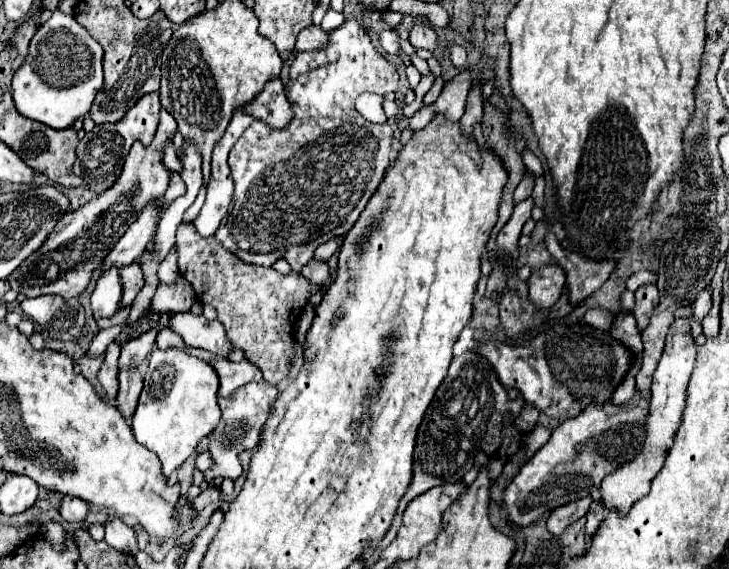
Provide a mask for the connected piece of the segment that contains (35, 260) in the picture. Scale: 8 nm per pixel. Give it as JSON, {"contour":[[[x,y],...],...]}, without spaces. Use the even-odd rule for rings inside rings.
{"contour":[[[161,109],[161,121],[157,127],[157,133],[149,147],[141,147],[141,143],[133,143],[121,177],[117,183],[93,197],[87,205],[79,207],[77,211],[65,213],[59,221],[53,233],[49,233],[49,239],[33,253],[13,275],[9,275],[9,285],[13,291],[25,295],[25,297],[39,297],[39,295],[61,295],[63,299],[71,299],[81,295],[89,281],[93,271],[97,271],[107,257],[107,253],[113,249],[113,245],[125,235],[125,231],[131,227],[133,221],[137,221],[143,207],[153,203],[155,199],[161,199],[169,185],[169,169],[163,165],[163,147],[177,131],[175,119]]]}

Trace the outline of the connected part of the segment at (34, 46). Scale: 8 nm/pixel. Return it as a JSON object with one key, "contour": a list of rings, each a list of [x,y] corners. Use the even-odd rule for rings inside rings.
{"contour":[[[59,9],[53,17],[37,29],[31,39],[29,55],[13,77],[13,99],[17,111],[51,129],[67,129],[73,121],[89,113],[97,91],[103,85],[103,49],[101,45],[75,21]]]}

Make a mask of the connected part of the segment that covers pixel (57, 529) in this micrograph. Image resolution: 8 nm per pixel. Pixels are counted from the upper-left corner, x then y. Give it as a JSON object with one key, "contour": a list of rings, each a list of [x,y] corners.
{"contour":[[[49,521],[47,525],[45,525],[45,529],[47,529],[47,539],[53,543],[53,547],[61,547],[63,549],[63,539],[65,539],[65,529],[61,527],[61,523],[57,523],[57,521]]]}

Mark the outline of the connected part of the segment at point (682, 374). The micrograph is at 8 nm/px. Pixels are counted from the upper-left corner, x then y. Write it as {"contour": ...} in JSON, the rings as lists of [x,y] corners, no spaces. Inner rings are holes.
{"contour":[[[675,319],[667,341],[665,341],[665,351],[659,361],[659,367],[653,375],[653,385],[651,385],[651,403],[649,403],[649,415],[645,421],[645,443],[643,449],[637,453],[637,459],[631,459],[621,467],[621,471],[613,471],[613,475],[605,477],[605,483],[601,483],[601,497],[599,501],[605,505],[605,509],[615,511],[617,515],[625,515],[635,501],[645,497],[649,493],[653,477],[661,471],[665,455],[669,447],[673,445],[673,437],[677,433],[677,427],[681,425],[681,415],[685,409],[685,389],[693,371],[695,363],[695,353],[697,345],[691,335],[691,327],[687,319]]]}

